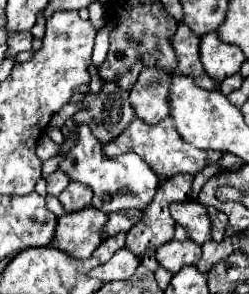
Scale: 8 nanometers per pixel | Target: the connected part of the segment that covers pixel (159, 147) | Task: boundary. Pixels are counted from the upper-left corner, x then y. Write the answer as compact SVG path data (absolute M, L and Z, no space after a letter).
M169 117L159 121L157 125L147 125L141 119L133 119L131 125L117 139L113 139L111 143L107 143L103 147L103 151L109 157L117 157L117 155L123 155L127 151L135 151L159 177L165 177L165 179L171 179L173 175L179 175L179 173L195 175L203 167L207 167L207 165L211 165L223 157L223 153L219 153L219 151L201 151L201 149L185 143L179 137L179 133L175 131Z

